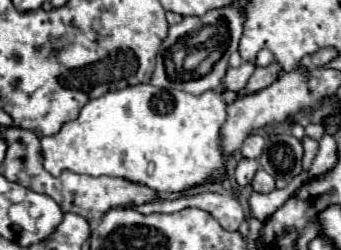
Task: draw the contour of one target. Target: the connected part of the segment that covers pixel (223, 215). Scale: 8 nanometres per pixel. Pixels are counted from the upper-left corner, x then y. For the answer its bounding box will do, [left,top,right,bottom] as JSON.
[126,192,244,230]

